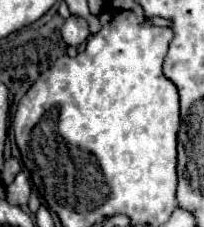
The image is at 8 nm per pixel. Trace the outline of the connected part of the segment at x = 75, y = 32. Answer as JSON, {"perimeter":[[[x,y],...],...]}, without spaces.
{"perimeter":[[[68,17],[60,29],[62,33],[62,39],[66,41],[66,45],[72,45],[72,47],[80,47],[86,37],[90,35],[88,31],[88,23],[82,19],[82,17]]]}

